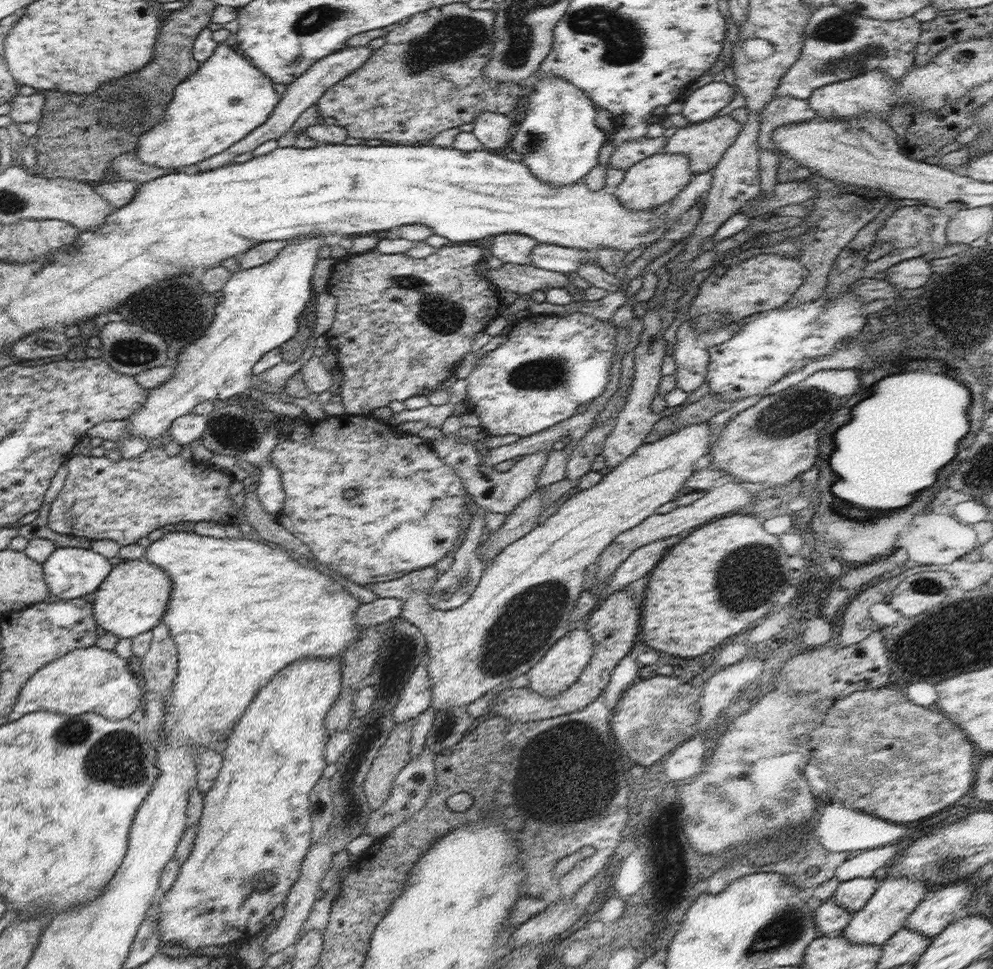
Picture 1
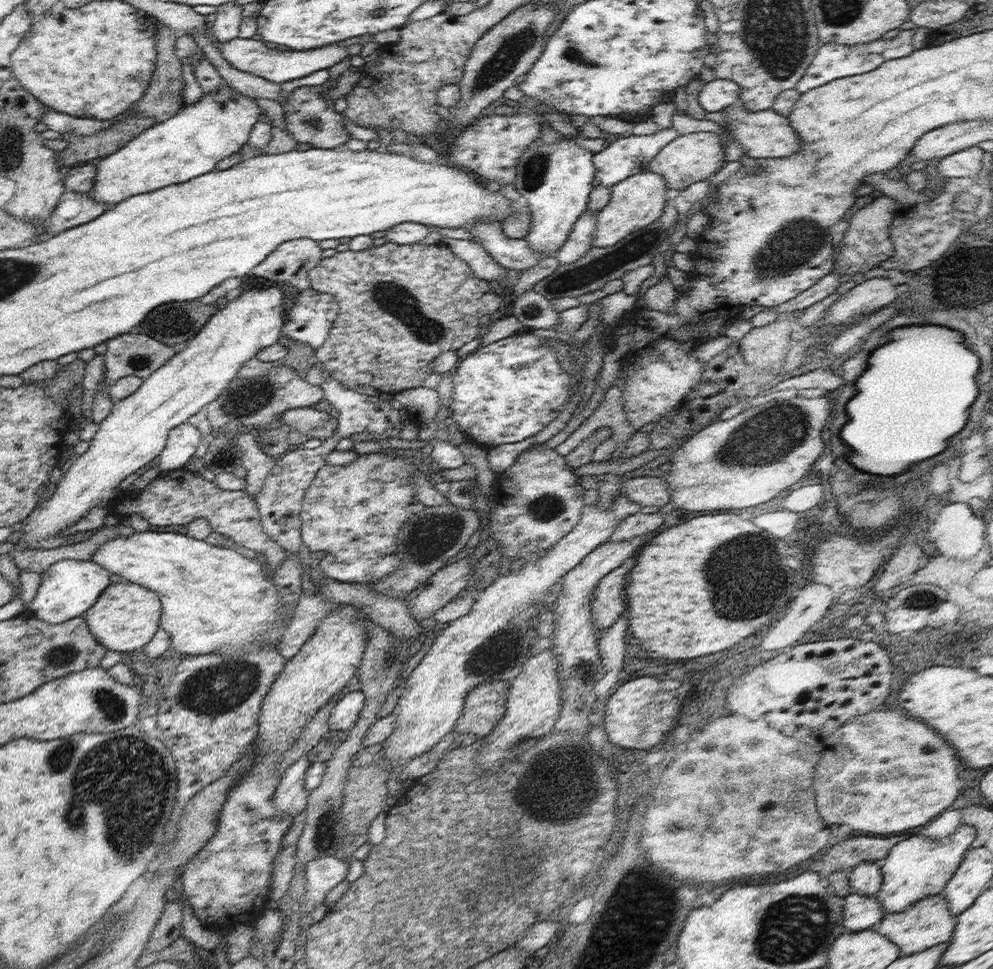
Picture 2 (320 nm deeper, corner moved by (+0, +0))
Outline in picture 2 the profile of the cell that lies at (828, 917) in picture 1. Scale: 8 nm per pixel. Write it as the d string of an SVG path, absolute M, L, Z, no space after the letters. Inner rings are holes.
M853 893L845 898L843 926L850 928L848 931L866 930L878 925L883 917L883 906L876 896Z

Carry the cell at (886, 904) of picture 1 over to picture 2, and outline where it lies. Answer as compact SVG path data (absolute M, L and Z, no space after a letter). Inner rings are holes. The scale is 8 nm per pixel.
M964 823L944 838L928 840L924 836L912 836L898 842L881 866L883 883L876 898L883 906L884 916L905 911L919 900L940 894L954 876L976 835L976 827Z

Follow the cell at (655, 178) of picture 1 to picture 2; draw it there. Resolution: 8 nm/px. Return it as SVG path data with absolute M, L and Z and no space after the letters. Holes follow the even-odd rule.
M650 170L629 176L612 187L608 205L598 211L596 232L593 234L592 247L608 247L620 242L627 234L645 228L660 218L666 207L668 187L661 174Z

